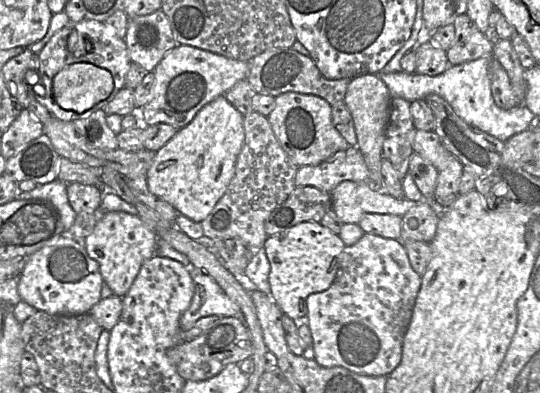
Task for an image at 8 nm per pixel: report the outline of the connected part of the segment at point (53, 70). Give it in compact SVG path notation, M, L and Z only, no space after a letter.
M70 20L68 24L52 36L37 55L40 61L40 70L50 78L53 78L66 66L74 63L90 63L100 68L107 69L112 74L114 87L109 97L82 112L63 109L56 103L54 98L52 98L53 96L49 96L47 100L42 97L37 90L32 90L35 100L45 106L53 117L61 121L73 122L77 119L89 117L95 111L103 109L114 99L115 95L121 89L126 87L125 79L130 68L131 60L129 58L125 39L118 37L104 22L96 20L73 22Z

